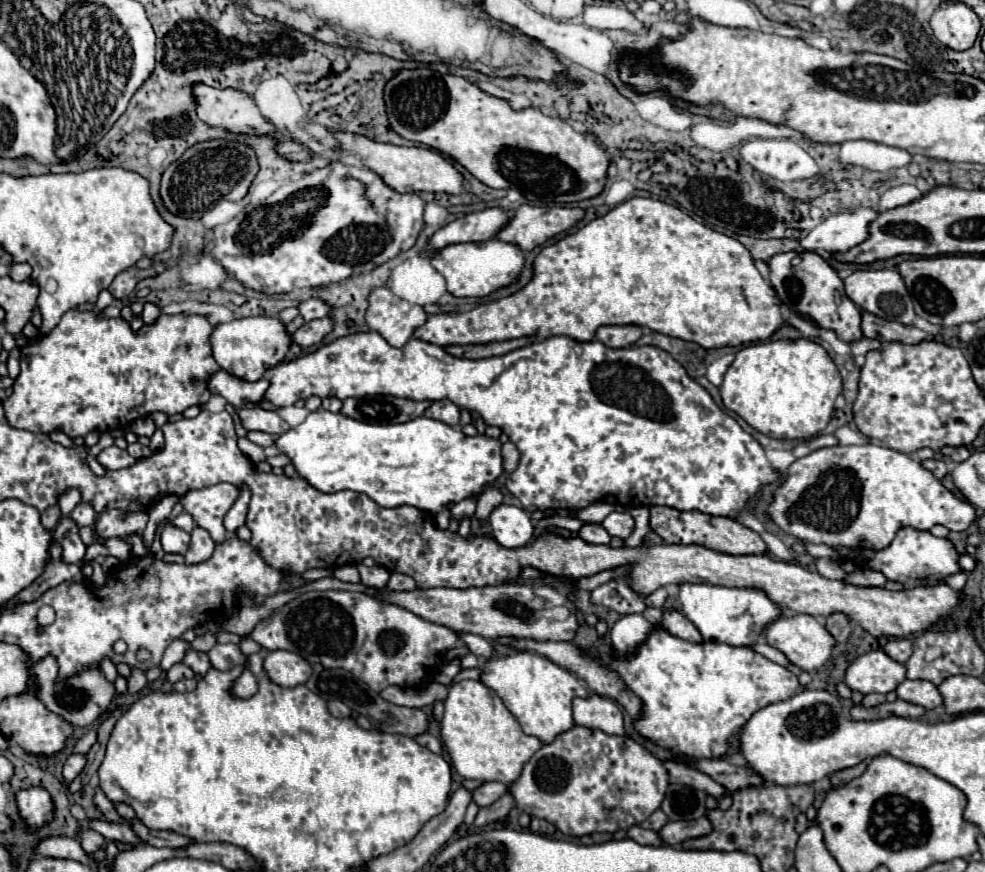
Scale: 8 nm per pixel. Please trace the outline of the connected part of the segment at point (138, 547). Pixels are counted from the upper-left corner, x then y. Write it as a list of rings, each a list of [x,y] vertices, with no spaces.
[[[142,534],[126,536],[126,540],[132,544],[132,554],[134,554],[136,558],[142,558],[142,556],[146,556],[146,554],[148,554],[148,548],[146,548],[146,546],[144,546],[144,542],[142,542]]]

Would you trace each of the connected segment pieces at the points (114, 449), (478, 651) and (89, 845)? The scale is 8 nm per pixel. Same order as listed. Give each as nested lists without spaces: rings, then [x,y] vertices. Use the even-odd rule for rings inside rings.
[[[110,446],[98,454],[98,462],[108,470],[120,470],[120,468],[132,466],[136,458],[132,458],[126,450],[120,450],[118,446]]]
[[[460,634],[462,642],[470,648],[472,654],[480,656],[480,658],[492,658],[494,654],[494,648],[490,646],[488,640],[484,640],[482,636],[476,636],[476,634]]]
[[[82,828],[82,830],[78,832],[78,840],[80,840],[80,844],[84,846],[86,852],[94,852],[94,850],[98,850],[100,846],[106,844],[106,838],[102,838],[102,834],[98,834],[98,832],[92,830],[92,828]]]

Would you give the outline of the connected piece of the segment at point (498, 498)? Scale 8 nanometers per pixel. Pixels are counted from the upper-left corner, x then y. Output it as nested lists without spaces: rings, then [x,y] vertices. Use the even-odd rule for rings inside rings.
[[[490,486],[490,488],[486,488],[480,496],[478,496],[478,508],[476,508],[476,516],[480,518],[480,520],[484,520],[484,518],[488,518],[490,516],[490,512],[498,506],[498,504],[502,504],[502,500],[504,500],[504,494],[500,492],[500,488],[496,488],[496,486]]]

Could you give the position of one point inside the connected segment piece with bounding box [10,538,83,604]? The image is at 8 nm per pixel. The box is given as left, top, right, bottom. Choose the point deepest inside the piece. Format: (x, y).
(57, 571)

